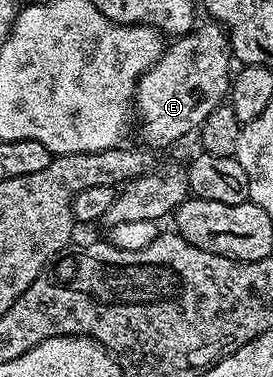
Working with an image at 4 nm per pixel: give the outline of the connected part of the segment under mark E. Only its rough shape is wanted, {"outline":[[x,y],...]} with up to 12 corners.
{"outline":[[222,24],[168,43],[139,78],[142,143],[167,148],[228,99]]}

